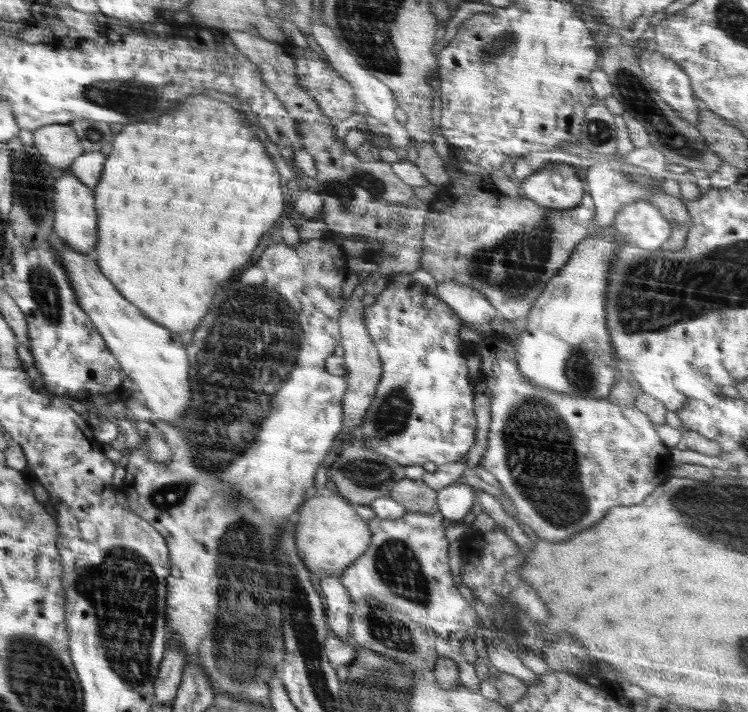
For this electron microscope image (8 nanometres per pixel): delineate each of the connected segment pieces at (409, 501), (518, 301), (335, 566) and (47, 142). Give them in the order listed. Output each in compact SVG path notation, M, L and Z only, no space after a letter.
M407 478L399 480L392 486L389 495L404 505L407 511L428 514L438 512L438 491L428 487L424 481Z
M456 169L458 180L441 188L439 197L429 207L422 235L421 268L438 283L454 282L465 285L483 295L498 311L501 318L514 320L527 317L546 284L570 259L572 251L588 236L594 216L595 204L586 193L580 203L571 209L541 207L520 192L519 198L510 198L493 189L484 189L470 182L464 170Z
M333 492L315 493L303 502L298 510L294 528L297 553L306 567L319 578L340 576L348 565L360 558L372 539L368 521L363 520L348 499Z
M49 124L32 131L34 146L52 168L68 169L82 150L82 142L67 124Z

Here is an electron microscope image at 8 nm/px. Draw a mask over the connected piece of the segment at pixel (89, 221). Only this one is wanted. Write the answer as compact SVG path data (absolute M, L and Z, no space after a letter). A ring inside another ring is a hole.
M70 172L57 178L54 184L53 234L76 252L84 252L95 259L96 244L98 244L98 215L96 214L94 193L91 188L82 184Z

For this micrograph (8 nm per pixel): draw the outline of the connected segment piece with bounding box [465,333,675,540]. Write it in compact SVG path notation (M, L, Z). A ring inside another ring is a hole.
M480 334L482 335L480 340L474 343L468 342L465 345L467 351L480 356L480 360L482 360L482 366L479 371L480 378L490 388L490 427L487 436L487 449L479 464L496 476L501 488L508 495L508 498L512 500L512 504L514 504L514 508L518 512L519 522L530 526L538 534L538 538L542 538L542 540L552 540L552 538L554 540L566 540L566 536L570 538L572 534L576 534L576 532L592 526L594 522L598 522L610 508L640 504L648 495L652 494L656 487L660 486L671 476L671 470L675 467L675 463L672 460L670 448L662 443L656 428L654 428L655 425L652 424L644 412L640 412L635 406L613 404L609 398L572 398L550 389L544 389L544 387L538 387L538 385L530 383L520 373L518 364L516 364L517 346L512 340L505 338L503 334Z

